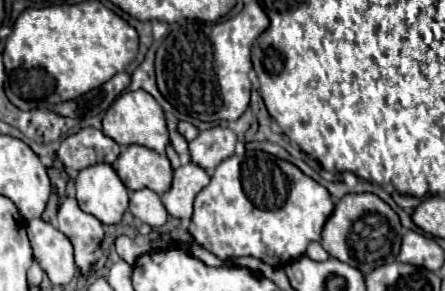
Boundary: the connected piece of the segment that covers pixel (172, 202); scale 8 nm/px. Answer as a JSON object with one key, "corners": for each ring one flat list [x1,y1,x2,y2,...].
{"corners":[[188,163,188,165,182,165,174,171,172,187,160,199,172,217,178,217,182,221,190,221,194,197,208,183,210,183,208,171,204,171,196,163]]}

